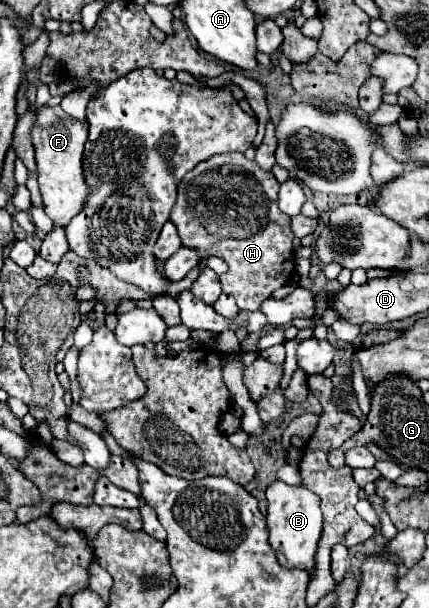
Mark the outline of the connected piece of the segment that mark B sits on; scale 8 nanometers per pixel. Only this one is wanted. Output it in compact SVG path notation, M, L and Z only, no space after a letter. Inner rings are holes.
M273 481L267 487L267 529L269 543L279 557L279 565L287 569L303 569L315 575L315 551L321 537L321 509L319 497L305 487L291 487L281 481Z

